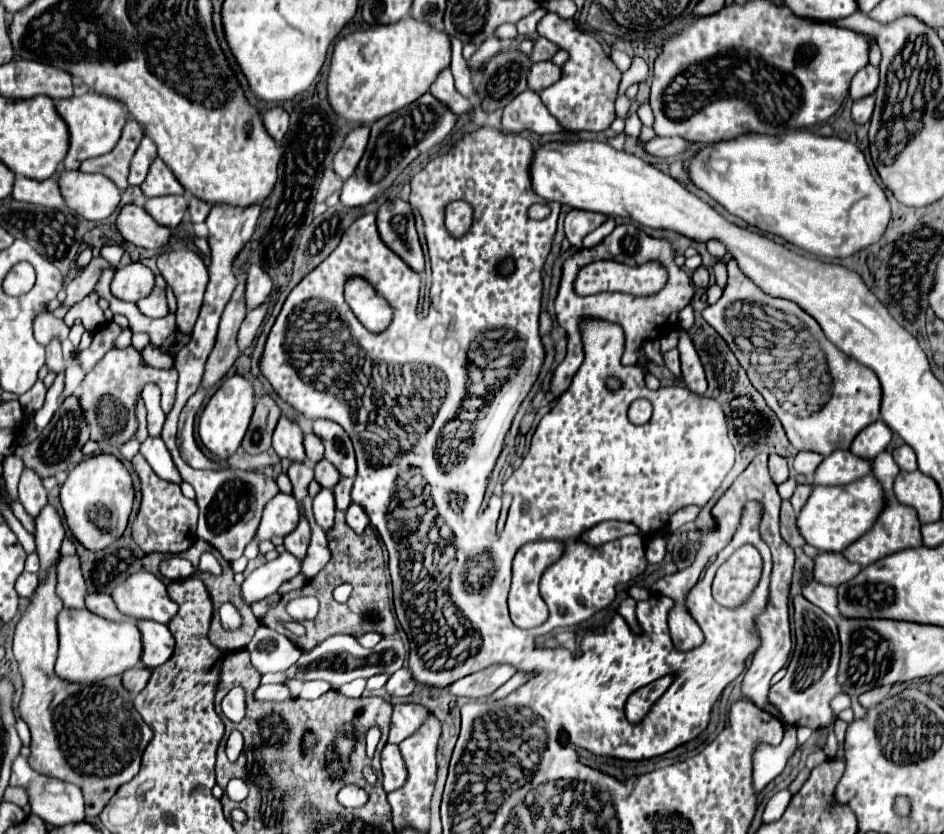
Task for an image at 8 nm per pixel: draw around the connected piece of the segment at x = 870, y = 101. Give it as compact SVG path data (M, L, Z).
M867 95L867 97L861 97L853 103L853 121L855 123L867 123L871 119L871 113L873 113L873 105L875 105L875 95Z

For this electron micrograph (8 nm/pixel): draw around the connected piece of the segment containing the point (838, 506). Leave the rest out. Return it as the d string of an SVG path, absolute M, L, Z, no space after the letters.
M865 475L841 487L815 485L807 503L799 511L795 525L807 545L813 545L819 551L843 551L847 545L851 545L873 527L877 513L881 513L883 505L885 497L881 485L871 475Z

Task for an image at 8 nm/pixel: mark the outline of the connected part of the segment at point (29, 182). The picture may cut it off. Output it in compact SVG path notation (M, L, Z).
M15 177L11 197L17 199L17 201L27 201L27 203L43 205L43 207L65 205L65 201L63 201L63 197L59 193L59 185L57 185L57 181L53 177L45 179L45 181Z

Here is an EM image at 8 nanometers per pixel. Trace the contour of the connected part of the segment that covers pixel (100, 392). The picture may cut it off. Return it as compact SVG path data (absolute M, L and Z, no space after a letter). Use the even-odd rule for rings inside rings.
M133 347L125 349L111 349L101 363L89 371L81 383L81 403L83 413L87 413L87 421L91 421L91 439L109 445L109 447L121 447L127 443L135 431L137 431L137 419L135 419L135 399L141 393L141 387L151 381L156 382L163 395L163 411L169 413L175 401L177 389L177 371L175 369L156 369L141 363L139 353Z

